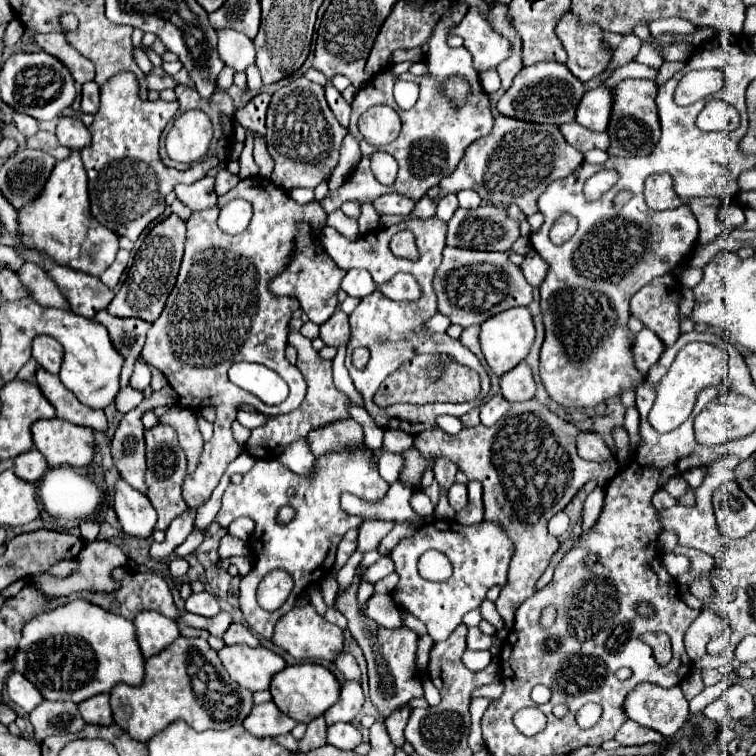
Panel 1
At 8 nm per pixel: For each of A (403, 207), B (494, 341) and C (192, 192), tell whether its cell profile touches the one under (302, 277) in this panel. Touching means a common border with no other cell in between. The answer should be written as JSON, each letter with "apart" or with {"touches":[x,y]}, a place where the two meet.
{"A":"apart","B":"apart","C":"apart"}

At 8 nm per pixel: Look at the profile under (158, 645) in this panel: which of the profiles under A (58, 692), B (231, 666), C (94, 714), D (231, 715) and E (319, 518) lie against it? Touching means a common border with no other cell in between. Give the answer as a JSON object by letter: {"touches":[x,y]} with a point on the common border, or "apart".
{"A":{"touches":[137,640]},"B":"apart","C":"apart","D":{"touches":[163,649]},"E":"apart"}

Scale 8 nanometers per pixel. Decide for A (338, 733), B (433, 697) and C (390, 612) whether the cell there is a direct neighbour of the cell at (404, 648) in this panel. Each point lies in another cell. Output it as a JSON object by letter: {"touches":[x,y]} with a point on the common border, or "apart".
{"A":"apart","B":{"touches":[422,688]},"C":{"touches":[381,624]}}

